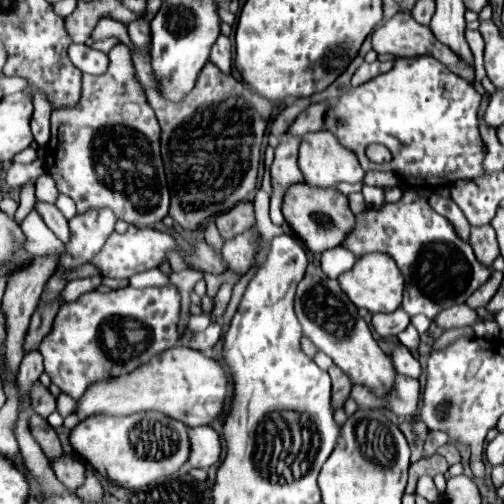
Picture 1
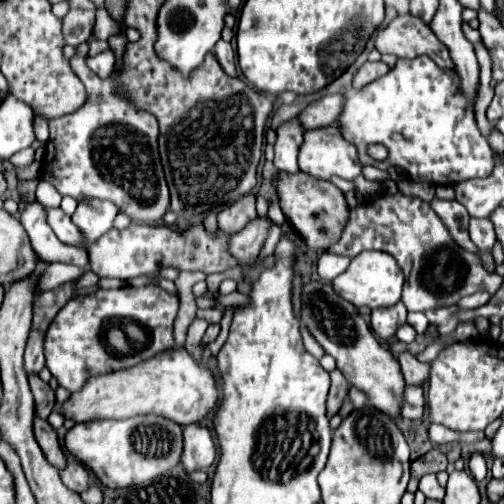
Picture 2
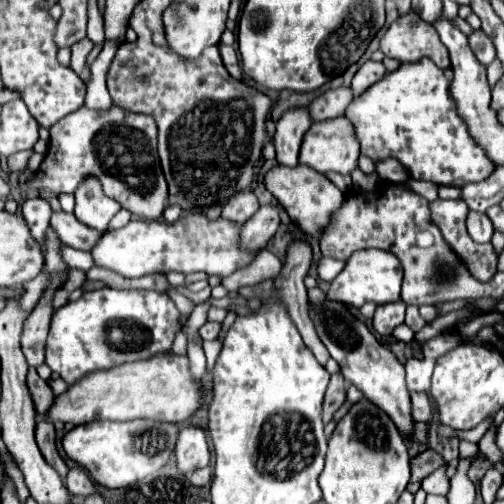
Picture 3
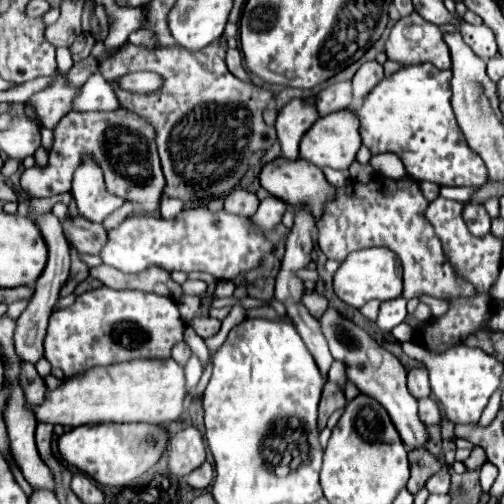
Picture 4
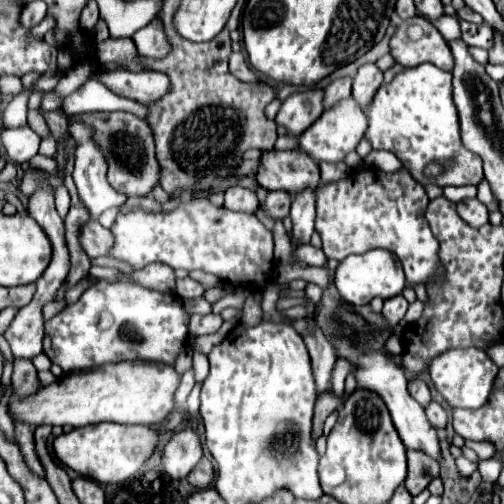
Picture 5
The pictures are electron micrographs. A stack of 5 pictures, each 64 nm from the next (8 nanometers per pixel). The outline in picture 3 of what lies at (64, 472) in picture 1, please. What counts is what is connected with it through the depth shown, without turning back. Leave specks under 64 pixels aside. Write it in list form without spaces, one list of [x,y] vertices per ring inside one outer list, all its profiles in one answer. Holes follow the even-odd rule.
[[[72,466],[72,468],[70,468],[68,476],[64,478],[64,484],[66,484],[66,488],[68,488],[74,496],[86,498],[86,496],[90,496],[90,494],[96,492],[94,482],[92,482],[90,476],[86,474],[86,470],[80,468],[80,466]]]

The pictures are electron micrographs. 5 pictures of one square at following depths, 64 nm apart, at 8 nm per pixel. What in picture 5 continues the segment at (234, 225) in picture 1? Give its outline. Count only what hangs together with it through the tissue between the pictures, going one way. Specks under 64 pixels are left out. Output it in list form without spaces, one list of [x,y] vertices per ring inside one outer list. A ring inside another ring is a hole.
[[[232,186],[226,190],[226,202],[224,206],[228,210],[236,210],[236,212],[248,212],[254,214],[258,210],[258,198],[252,190],[242,188],[242,186]]]

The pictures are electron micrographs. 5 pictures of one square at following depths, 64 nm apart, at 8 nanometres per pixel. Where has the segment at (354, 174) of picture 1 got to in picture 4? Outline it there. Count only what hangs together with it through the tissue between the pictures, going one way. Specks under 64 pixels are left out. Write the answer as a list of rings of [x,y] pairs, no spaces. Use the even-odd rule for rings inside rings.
[[[340,110],[334,114],[328,114],[324,118],[318,118],[316,124],[304,134],[300,142],[300,158],[312,162],[318,168],[334,168],[334,170],[346,170],[356,160],[356,152],[360,150],[360,134],[358,134],[358,118],[350,114],[350,110]]]

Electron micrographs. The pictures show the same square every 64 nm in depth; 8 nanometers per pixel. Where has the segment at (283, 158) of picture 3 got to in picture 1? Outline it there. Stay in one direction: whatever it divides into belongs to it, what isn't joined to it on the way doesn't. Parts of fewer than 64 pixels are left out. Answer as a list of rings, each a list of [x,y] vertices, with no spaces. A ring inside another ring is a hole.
[[[282,134],[280,140],[282,142],[276,148],[276,158],[274,158],[274,164],[270,168],[270,174],[272,174],[270,218],[276,226],[282,226],[286,222],[284,216],[282,216],[282,202],[284,202],[286,190],[294,184],[304,184],[306,182],[298,164],[296,164],[300,140],[290,136],[290,134]]]

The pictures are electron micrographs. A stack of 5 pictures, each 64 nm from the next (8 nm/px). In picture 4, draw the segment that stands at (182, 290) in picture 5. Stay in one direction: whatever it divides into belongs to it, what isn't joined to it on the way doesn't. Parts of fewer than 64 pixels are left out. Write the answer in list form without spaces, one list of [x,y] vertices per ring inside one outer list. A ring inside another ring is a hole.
[[[186,280],[186,282],[182,284],[182,288],[184,288],[184,294],[196,296],[196,294],[204,292],[204,290],[208,288],[208,284],[206,284],[206,282],[198,282],[198,280]]]

